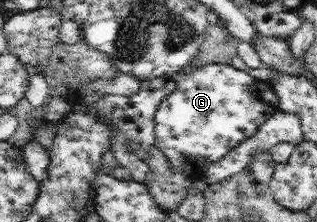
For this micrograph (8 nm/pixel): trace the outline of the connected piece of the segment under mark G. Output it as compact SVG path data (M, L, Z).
M210 63L188 71L185 79L176 83L176 88L158 105L154 117L154 145L162 151L177 173L182 173L195 182L207 165L219 161L233 147L249 139L267 121L267 117L271 117L280 107L279 96L268 84L257 81L249 73L226 63Z

